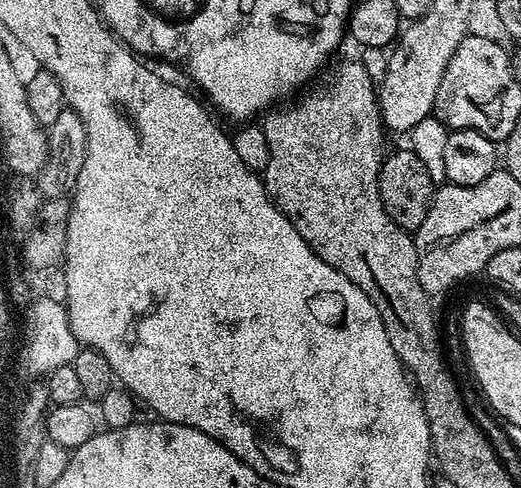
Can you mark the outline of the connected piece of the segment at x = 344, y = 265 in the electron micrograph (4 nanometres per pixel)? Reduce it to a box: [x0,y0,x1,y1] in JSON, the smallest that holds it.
[260,59,470,440]

